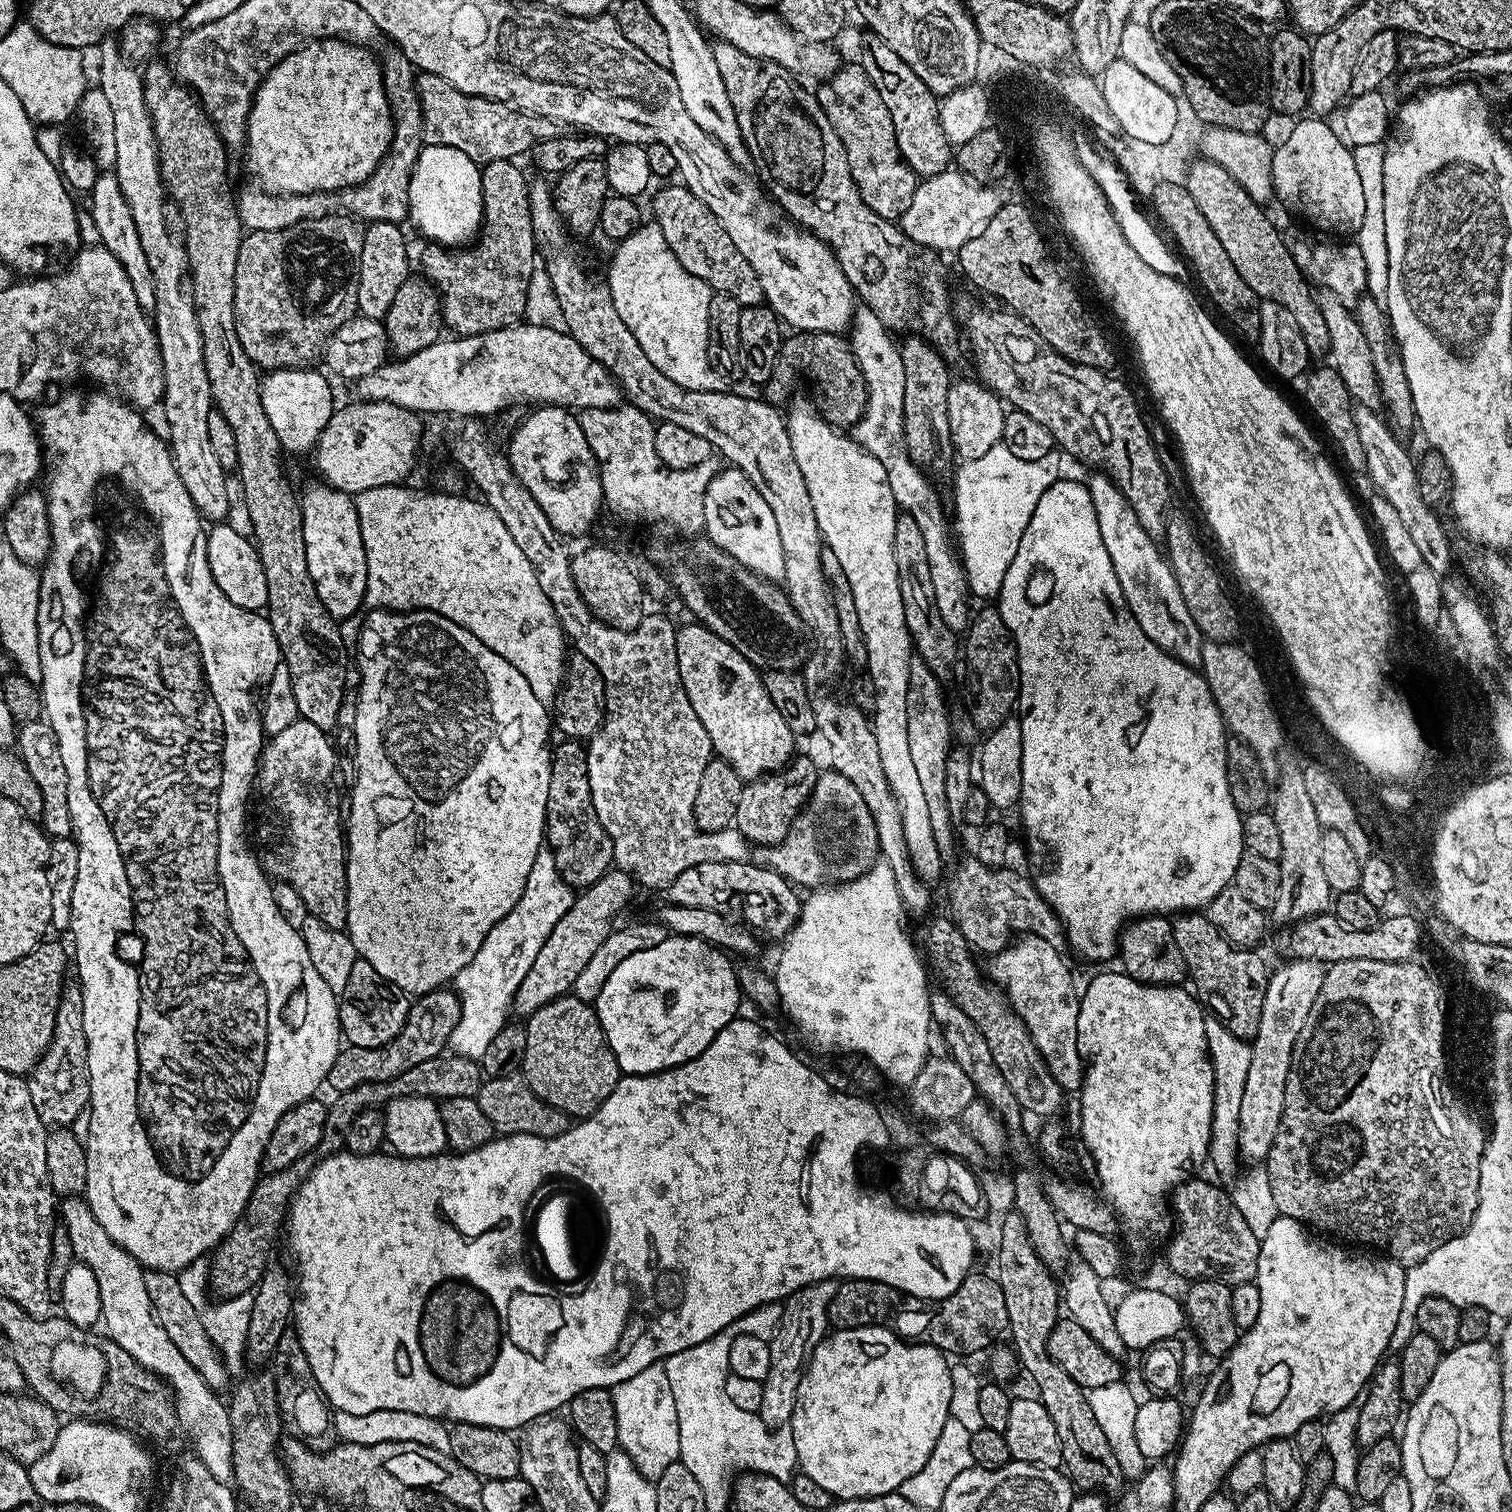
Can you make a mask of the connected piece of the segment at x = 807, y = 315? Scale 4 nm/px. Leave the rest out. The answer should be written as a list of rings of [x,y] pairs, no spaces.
[[[730,182],[726,186],[714,186],[710,190],[710,196],[706,198],[706,203],[722,223],[731,247],[743,258],[746,258],[746,261],[754,268],[754,274],[761,282],[763,303],[767,307],[773,308],[787,327],[789,324],[792,328],[801,328],[799,330],[801,333],[843,333],[853,323],[854,293],[835,254],[831,248],[809,231],[775,232],[774,229],[767,228],[764,224],[777,220],[779,214],[777,209],[760,211],[758,220],[756,220],[761,192],[758,186],[757,188],[752,182],[748,184]]]

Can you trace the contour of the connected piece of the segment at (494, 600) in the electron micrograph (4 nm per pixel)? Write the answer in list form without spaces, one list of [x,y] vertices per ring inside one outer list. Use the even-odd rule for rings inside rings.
[[[387,484],[354,496],[365,550],[365,592],[369,607],[394,612],[423,610],[450,618],[450,622],[470,630],[478,642],[517,668],[539,700],[555,701],[564,679],[566,637],[554,614],[554,606],[550,606],[546,594],[542,594],[542,586],[538,586],[534,566],[518,550],[514,538],[510,538],[510,530],[502,526],[502,518],[488,504],[463,500],[460,494],[438,496],[404,487],[408,486]]]

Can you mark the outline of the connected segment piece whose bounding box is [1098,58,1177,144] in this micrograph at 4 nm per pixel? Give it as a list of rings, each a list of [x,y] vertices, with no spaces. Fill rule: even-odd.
[[[1119,58],[1103,72],[1098,83],[1105,94],[1107,105],[1110,106],[1110,112],[1116,119],[1115,127],[1125,137],[1136,142],[1156,144],[1163,142],[1163,128],[1174,126],[1177,117],[1173,112],[1162,114],[1160,110],[1164,106],[1168,108],[1173,105],[1173,93],[1162,90],[1160,86],[1154,86],[1154,82],[1150,82],[1150,78],[1146,78],[1146,74],[1138,74],[1138,70],[1134,70],[1134,66],[1130,66]]]

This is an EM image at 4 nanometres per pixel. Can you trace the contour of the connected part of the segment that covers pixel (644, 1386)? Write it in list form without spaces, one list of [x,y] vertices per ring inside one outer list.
[[[663,1363],[646,1366],[634,1378],[626,1378],[626,1382],[617,1384],[611,1389],[614,1410],[618,1418],[618,1448],[628,1455],[630,1462],[644,1475],[647,1480],[656,1481],[666,1470],[666,1466],[677,1463],[680,1458],[678,1442],[678,1410],[674,1406],[674,1390],[670,1390],[670,1378],[666,1378]]]

